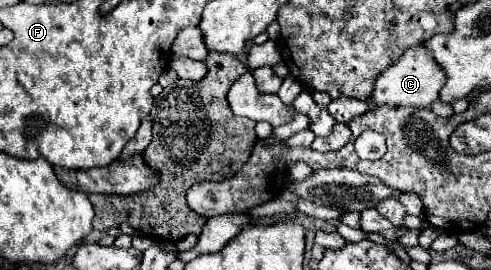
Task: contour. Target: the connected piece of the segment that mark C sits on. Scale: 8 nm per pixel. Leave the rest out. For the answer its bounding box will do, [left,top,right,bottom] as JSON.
[371,45,445,111]

